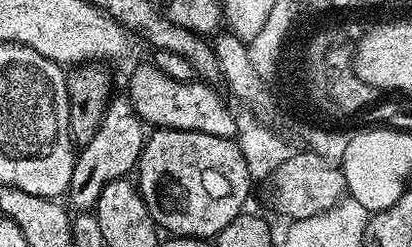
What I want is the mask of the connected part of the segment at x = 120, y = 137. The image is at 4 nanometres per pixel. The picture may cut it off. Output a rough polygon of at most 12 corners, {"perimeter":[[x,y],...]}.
{"perimeter":[[126,95],[110,99],[74,157],[70,207],[87,212],[130,175],[146,133]]}

